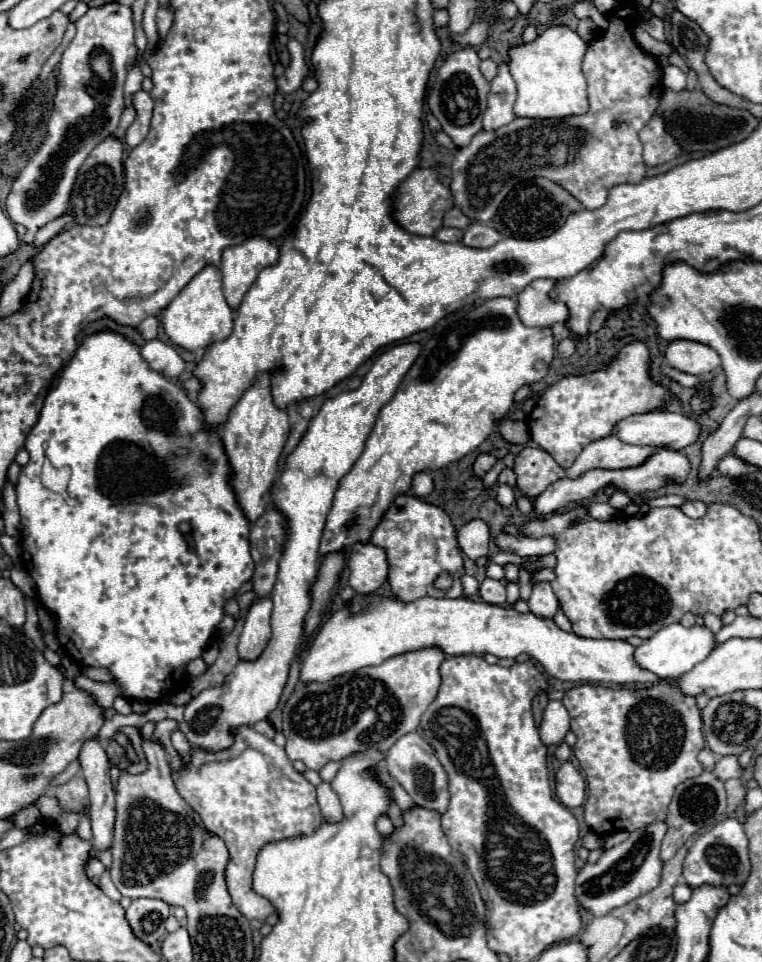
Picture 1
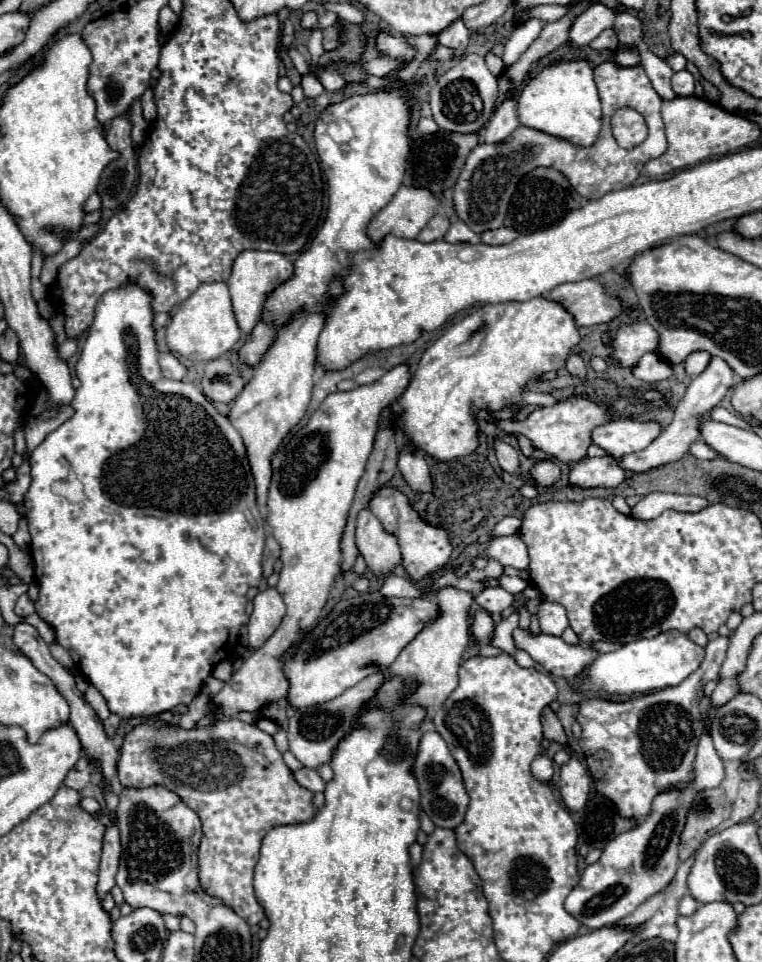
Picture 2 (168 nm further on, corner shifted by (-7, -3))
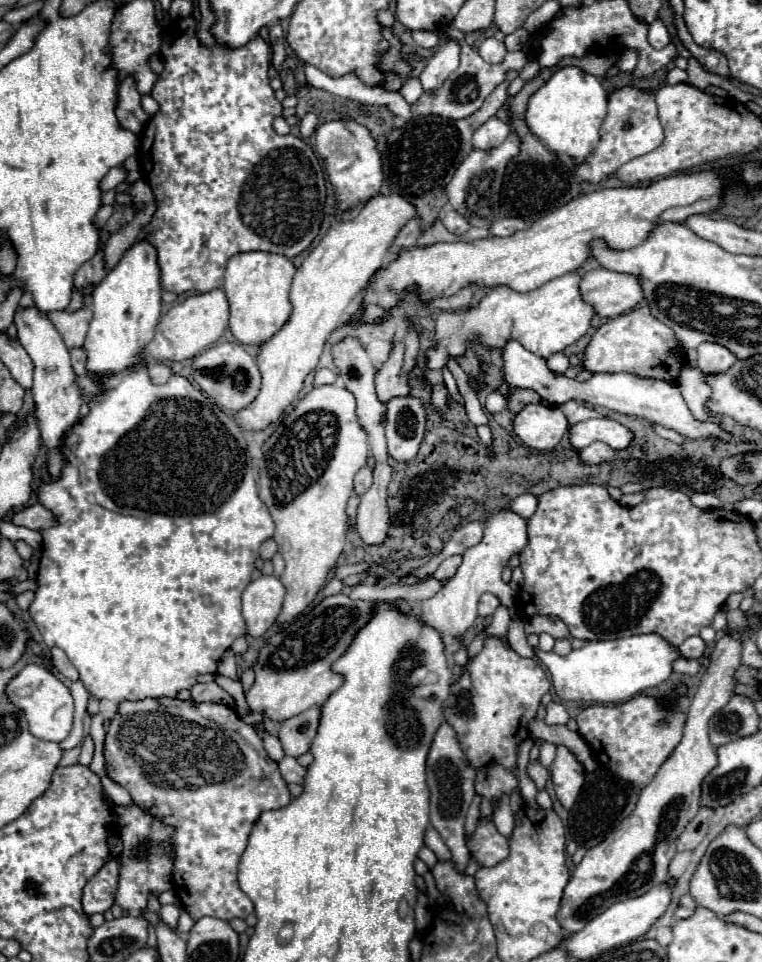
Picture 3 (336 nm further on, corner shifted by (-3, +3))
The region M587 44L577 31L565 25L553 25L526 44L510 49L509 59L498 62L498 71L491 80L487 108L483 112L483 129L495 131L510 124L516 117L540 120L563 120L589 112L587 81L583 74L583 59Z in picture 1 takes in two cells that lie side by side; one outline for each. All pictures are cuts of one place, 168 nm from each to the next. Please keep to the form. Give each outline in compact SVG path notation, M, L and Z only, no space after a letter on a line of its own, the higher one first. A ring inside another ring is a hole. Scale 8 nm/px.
M553 25L526 44L510 49L509 70L517 87L514 115L540 120L563 120L589 112L583 59L587 44L577 31Z
M500 60L496 76L491 80L487 108L483 112L483 129L495 131L510 124L517 117L513 112L516 97L516 82L511 76L508 60Z

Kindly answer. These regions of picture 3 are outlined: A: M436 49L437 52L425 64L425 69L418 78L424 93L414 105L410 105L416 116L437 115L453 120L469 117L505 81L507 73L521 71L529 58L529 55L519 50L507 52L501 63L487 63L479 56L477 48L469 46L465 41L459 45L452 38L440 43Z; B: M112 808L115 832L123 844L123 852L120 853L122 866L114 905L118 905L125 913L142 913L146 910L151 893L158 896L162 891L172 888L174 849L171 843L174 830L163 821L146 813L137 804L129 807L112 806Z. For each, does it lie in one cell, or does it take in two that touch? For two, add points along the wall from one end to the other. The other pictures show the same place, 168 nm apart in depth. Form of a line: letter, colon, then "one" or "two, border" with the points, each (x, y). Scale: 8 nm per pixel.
A: two, border (460, 45), (459, 64), (456, 69), (438, 88), (430, 92), (424, 92)
B: one

